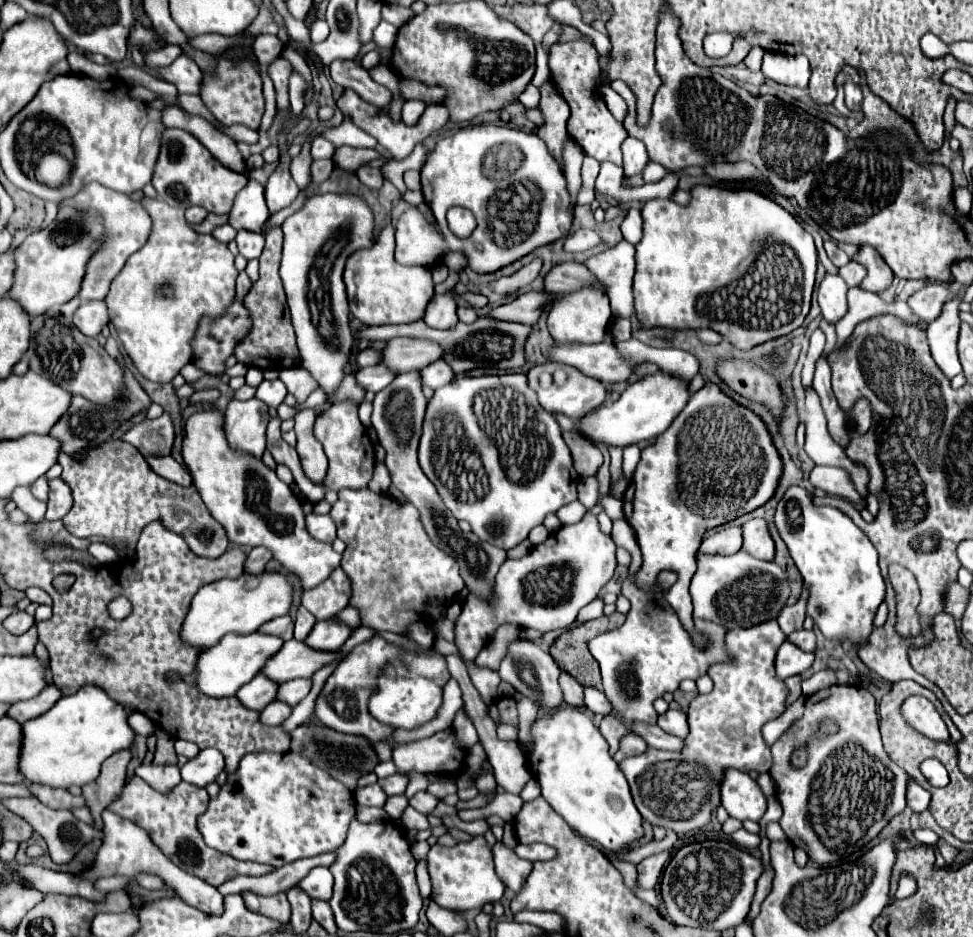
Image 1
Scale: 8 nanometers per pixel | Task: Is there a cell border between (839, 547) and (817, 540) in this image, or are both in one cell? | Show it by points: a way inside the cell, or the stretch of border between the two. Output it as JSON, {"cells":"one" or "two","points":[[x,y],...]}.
{"cells":"one","points":[[828,542]]}

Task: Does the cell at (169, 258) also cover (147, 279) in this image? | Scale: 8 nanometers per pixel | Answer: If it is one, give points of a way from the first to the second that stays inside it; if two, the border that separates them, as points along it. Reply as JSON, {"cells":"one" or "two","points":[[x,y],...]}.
{"cells":"one","points":[[159,271]]}

